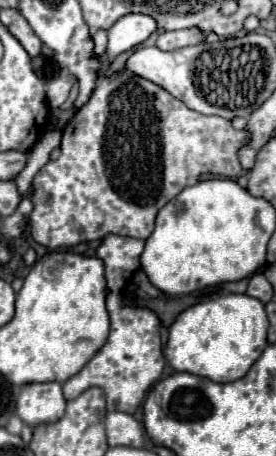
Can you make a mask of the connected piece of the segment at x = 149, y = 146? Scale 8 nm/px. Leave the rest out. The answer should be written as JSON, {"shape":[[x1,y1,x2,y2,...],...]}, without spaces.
{"shape":[[129,71,105,77,97,83,91,99,65,125,59,159,49,161,33,179,31,237,47,249,69,249,85,241,97,241,109,233,147,239,155,227,159,209,185,187,195,185,201,175,211,173,237,179,243,173,237,151,245,143,247,133,237,131,231,121,197,113,155,83]]}

